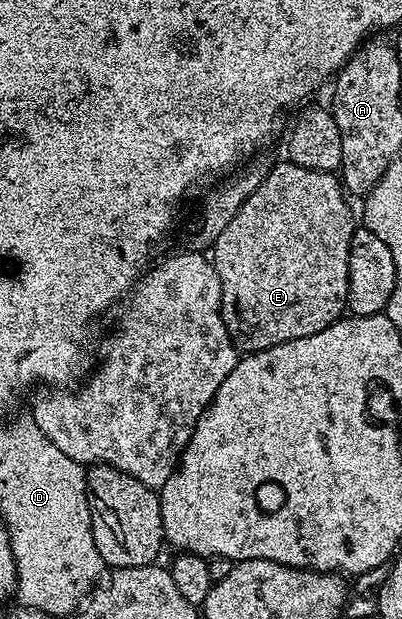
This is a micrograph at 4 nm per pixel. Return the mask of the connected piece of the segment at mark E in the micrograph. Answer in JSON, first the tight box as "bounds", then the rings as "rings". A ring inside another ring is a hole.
{"bounds":[211,162,355,353],"rings":[[[290,162],[277,164],[273,169],[266,171],[255,189],[219,235],[217,241],[211,247],[211,259],[215,270],[219,274],[221,283],[221,313],[223,322],[227,326],[229,336],[242,353],[262,352],[265,348],[279,346],[283,342],[291,342],[295,338],[307,338],[311,334],[319,334],[319,330],[330,328],[337,320],[342,319],[349,303],[349,251],[351,250],[351,238],[355,231],[353,224],[353,212],[349,209],[350,201],[346,199],[347,193],[338,177],[332,172],[320,172],[319,170],[305,169],[303,166]]]}

